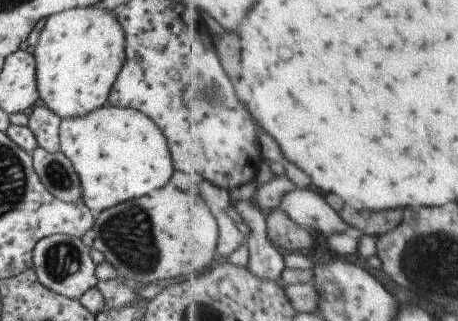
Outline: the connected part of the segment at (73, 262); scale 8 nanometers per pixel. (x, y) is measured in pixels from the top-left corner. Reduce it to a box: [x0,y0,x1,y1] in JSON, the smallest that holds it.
[33,234,99,299]

